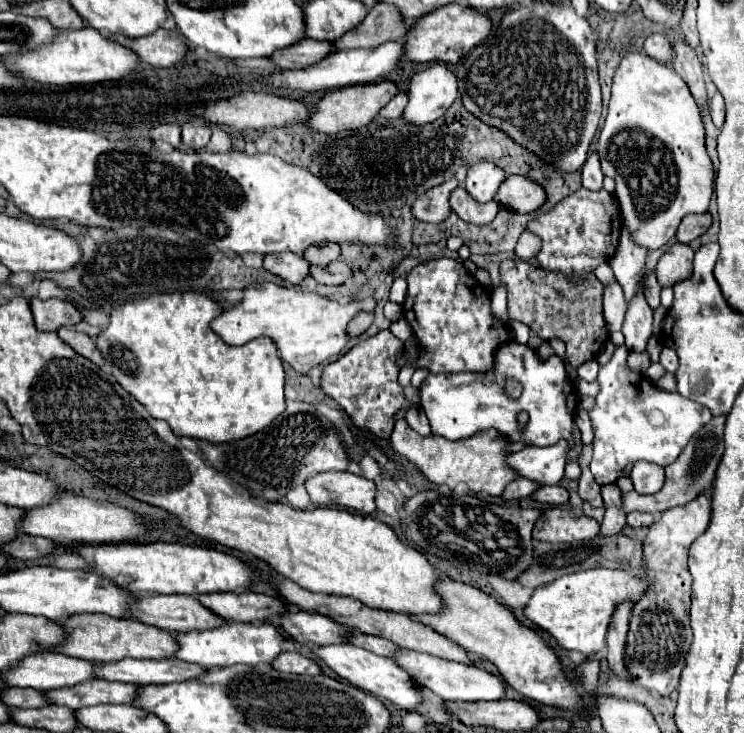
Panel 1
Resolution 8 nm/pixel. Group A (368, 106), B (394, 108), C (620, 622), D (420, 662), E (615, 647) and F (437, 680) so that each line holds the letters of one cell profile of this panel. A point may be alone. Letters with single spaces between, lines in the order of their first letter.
A
B
C E
D F

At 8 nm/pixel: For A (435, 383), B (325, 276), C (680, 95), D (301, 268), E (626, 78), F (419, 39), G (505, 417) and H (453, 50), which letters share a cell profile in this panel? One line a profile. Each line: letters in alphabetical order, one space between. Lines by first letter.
A G
B
C E
D
F H

